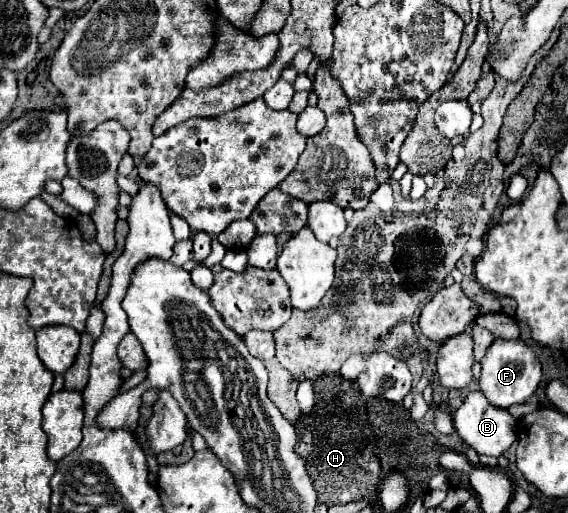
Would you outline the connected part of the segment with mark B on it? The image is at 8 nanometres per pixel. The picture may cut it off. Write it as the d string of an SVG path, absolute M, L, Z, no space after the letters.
M482 391L468 393L460 409L454 413L454 429L462 437L462 441L480 455L500 457L516 441L516 419L506 409L490 405Z

